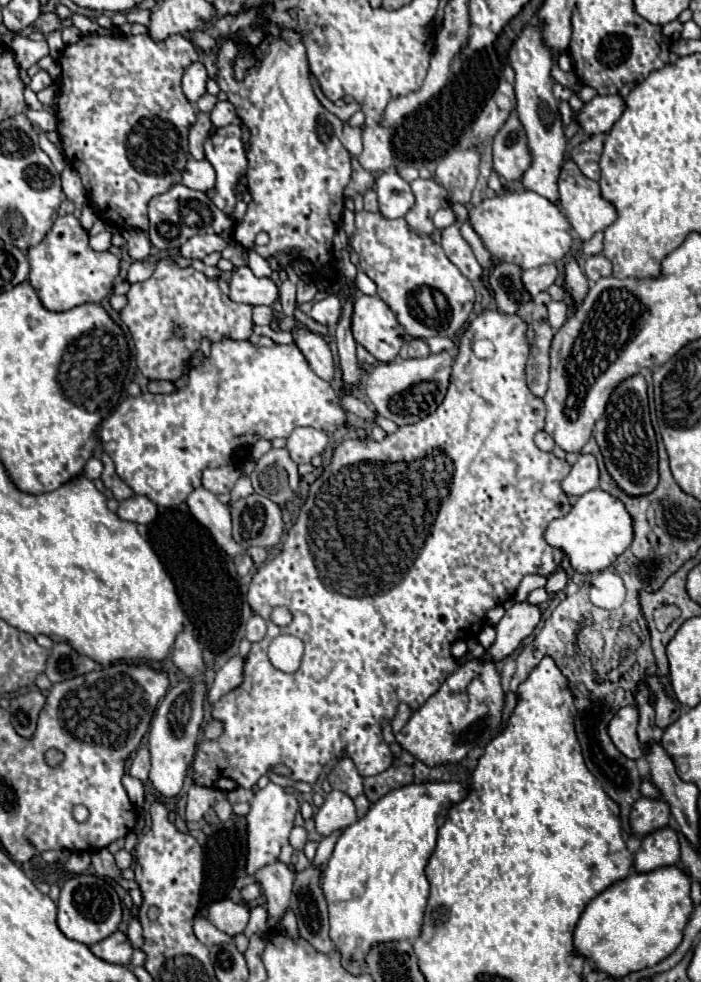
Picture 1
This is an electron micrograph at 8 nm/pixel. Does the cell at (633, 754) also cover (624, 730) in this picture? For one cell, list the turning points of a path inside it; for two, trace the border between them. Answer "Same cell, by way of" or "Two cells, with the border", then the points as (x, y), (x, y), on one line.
Same cell, by way of (627, 743)

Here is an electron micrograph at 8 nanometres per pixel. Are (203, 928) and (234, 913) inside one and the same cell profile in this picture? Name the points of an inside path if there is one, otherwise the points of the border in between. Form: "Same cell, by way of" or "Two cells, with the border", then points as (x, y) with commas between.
Two cells, with the border (206, 916), (218, 930), (221, 930), (224, 934), (228, 934), (228, 936), (230, 936), (231, 939)

